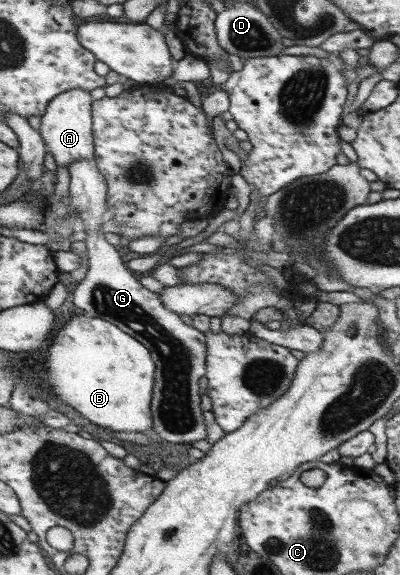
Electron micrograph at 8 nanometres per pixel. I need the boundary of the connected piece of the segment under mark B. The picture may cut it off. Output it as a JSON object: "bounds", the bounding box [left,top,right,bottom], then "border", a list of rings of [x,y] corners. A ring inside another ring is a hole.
{"bounds":[35,314,157,431],"border":[[[78,314],[72,319],[72,323],[65,325],[56,337],[53,344],[47,350],[48,373],[44,379],[35,379],[39,384],[48,379],[54,393],[62,397],[62,401],[74,405],[74,411],[82,411],[88,419],[102,427],[112,427],[114,431],[148,431],[156,429],[153,413],[153,399],[157,386],[157,360],[153,351],[146,347],[137,336],[130,335],[125,328],[100,317],[88,314]]]}

